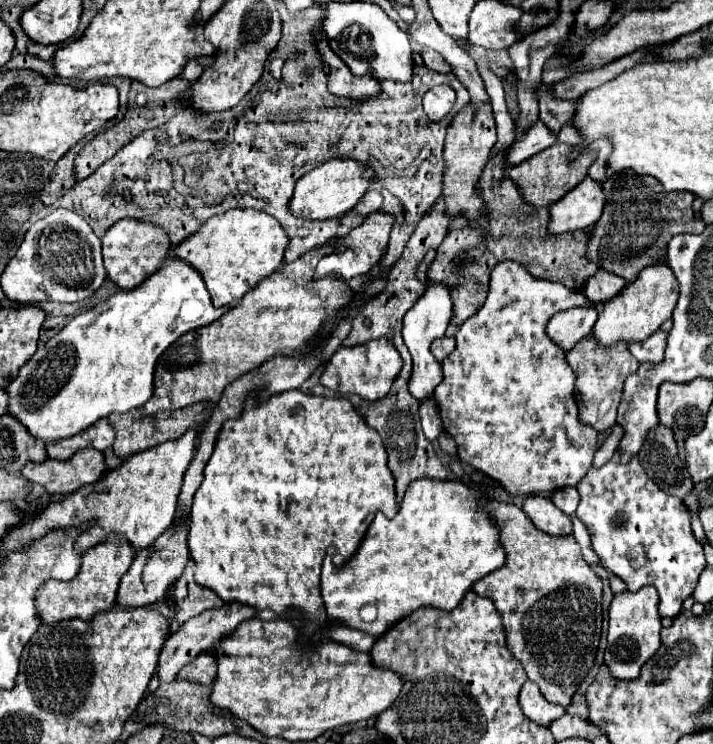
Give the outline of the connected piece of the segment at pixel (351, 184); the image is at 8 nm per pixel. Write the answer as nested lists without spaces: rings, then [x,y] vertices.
[[[332,159],[328,163],[318,165],[310,173],[306,173],[294,189],[294,195],[290,199],[290,213],[294,217],[302,217],[308,221],[322,221],[322,219],[332,219],[340,217],[342,213],[350,211],[364,193],[370,191],[372,183],[372,171],[356,161],[342,161],[342,159]]]

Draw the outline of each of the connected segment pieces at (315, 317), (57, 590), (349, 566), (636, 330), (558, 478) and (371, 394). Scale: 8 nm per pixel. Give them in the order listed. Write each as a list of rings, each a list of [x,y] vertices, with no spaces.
[[[328,243],[308,251],[298,261],[284,265],[282,271],[260,281],[218,321],[200,327],[198,331],[188,331],[180,341],[174,341],[156,363],[154,393],[142,407],[142,413],[152,415],[158,411],[174,411],[202,401],[216,403],[226,385],[270,357],[278,353],[304,355],[310,349],[308,343],[316,337],[318,327],[352,299],[352,289],[346,287],[344,281],[336,281],[336,277],[314,281],[312,277],[316,261],[326,253],[332,253],[332,249],[334,247]]]
[[[108,537],[108,541],[88,549],[82,557],[82,567],[78,575],[68,581],[46,581],[38,593],[36,593],[36,609],[38,609],[38,619],[44,625],[52,625],[64,619],[84,619],[92,621],[92,617],[100,611],[110,611],[116,605],[116,593],[122,575],[128,571],[128,567],[134,561],[134,549],[128,545],[124,537]]]
[[[412,481],[396,517],[388,519],[384,513],[376,513],[358,551],[344,563],[344,567],[332,563],[330,555],[333,551],[327,553],[322,563],[320,587],[328,621],[380,637],[396,625],[396,621],[402,621],[420,607],[452,611],[474,581],[496,571],[506,561],[498,541],[498,529],[488,519],[488,513],[482,513],[476,505],[480,497],[484,497],[482,491],[466,487],[460,481]]]
[[[668,265],[646,267],[638,275],[638,279],[626,285],[626,289],[618,297],[602,305],[592,335],[600,345],[612,345],[616,341],[624,341],[624,343],[644,341],[652,333],[656,333],[664,321],[672,317],[676,299],[678,299],[678,281],[670,271],[670,267]]]
[[[502,261],[500,265],[494,267],[492,275],[490,275],[490,291],[488,291],[488,299],[484,303],[484,307],[472,315],[468,321],[464,321],[464,325],[460,327],[460,331],[456,333],[456,349],[452,351],[452,355],[448,355],[442,361],[442,373],[444,379],[442,383],[436,387],[434,395],[438,399],[438,407],[440,407],[440,417],[444,423],[444,429],[456,439],[458,445],[458,457],[468,463],[472,469],[478,469],[486,475],[490,475],[492,479],[496,479],[508,493],[512,495],[540,495],[540,493],[552,493],[556,489],[568,487],[568,485],[578,485],[582,481],[582,477],[588,473],[588,469],[592,467],[592,459],[596,453],[596,429],[586,427],[584,423],[580,423],[578,419],[578,405],[576,405],[576,397],[574,397],[574,381],[576,375],[572,373],[568,361],[566,361],[566,353],[550,341],[550,337],[546,335],[546,325],[548,321],[566,309],[572,307],[582,307],[582,305],[592,305],[580,291],[572,291],[560,283],[550,283],[550,281],[542,281],[542,279],[534,279],[520,263],[516,261]]]
[[[376,339],[356,347],[340,347],[324,367],[322,385],[338,393],[358,393],[364,399],[376,401],[390,391],[400,369],[402,369],[402,359],[394,349],[394,345],[388,339]]]

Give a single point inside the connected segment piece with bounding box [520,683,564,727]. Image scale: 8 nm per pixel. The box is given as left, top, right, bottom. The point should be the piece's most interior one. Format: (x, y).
(536, 708)

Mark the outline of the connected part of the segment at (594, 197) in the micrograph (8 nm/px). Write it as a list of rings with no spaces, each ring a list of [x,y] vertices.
[[[586,177],[580,185],[576,185],[570,193],[566,193],[550,207],[548,233],[558,235],[592,227],[602,215],[602,205],[602,185]]]

